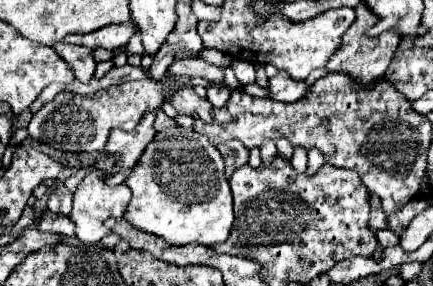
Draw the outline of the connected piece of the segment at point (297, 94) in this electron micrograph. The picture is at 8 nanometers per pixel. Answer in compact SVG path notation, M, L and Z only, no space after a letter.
M278 72L274 78L270 78L268 82L268 98L272 100L278 100L278 102L296 102L300 100L308 86L304 82L296 82L296 80L290 80L290 76L286 76L288 72Z

